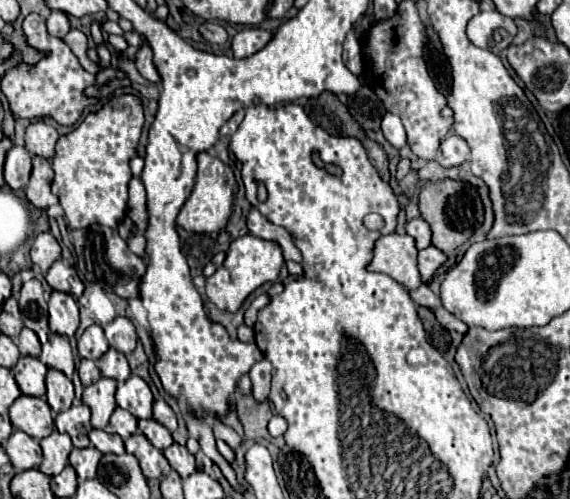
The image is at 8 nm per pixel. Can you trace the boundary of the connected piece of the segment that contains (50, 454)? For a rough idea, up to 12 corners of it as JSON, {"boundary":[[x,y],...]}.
{"boundary":[[66,433],[40,441],[44,461],[38,467],[54,477],[68,465],[72,441]]}

